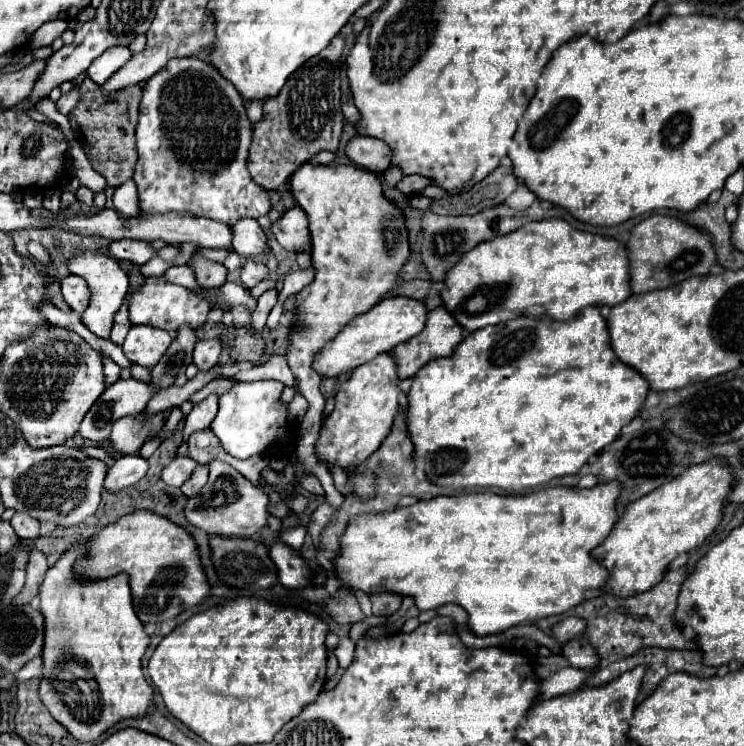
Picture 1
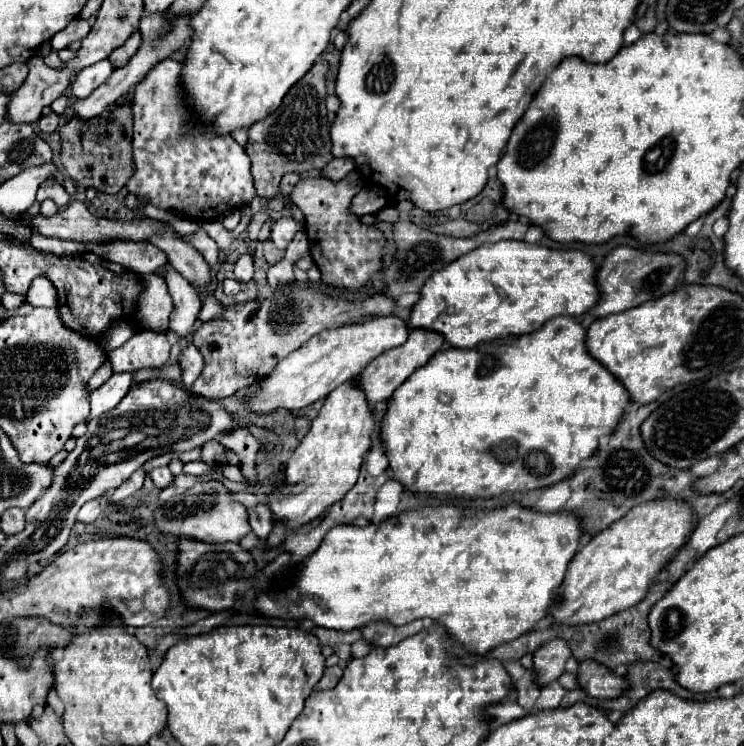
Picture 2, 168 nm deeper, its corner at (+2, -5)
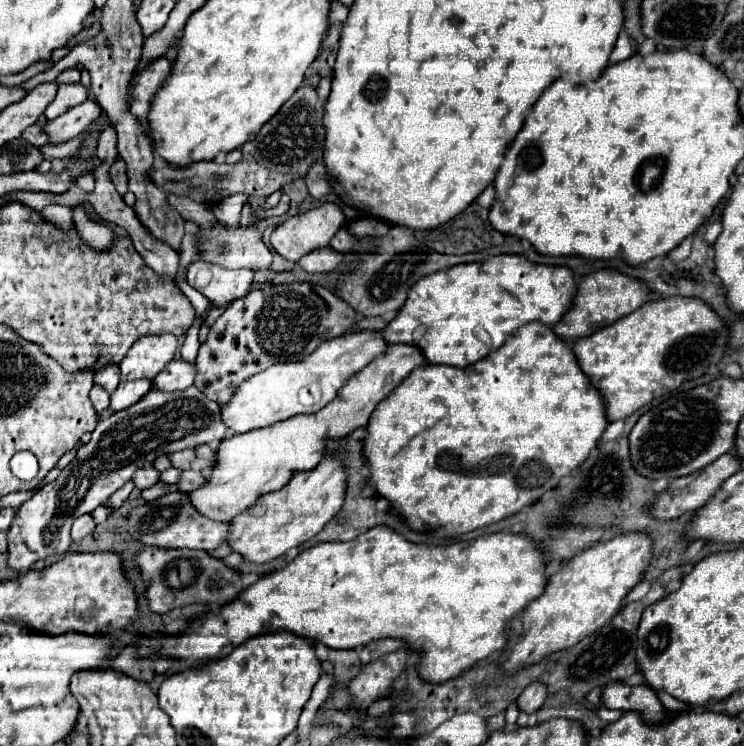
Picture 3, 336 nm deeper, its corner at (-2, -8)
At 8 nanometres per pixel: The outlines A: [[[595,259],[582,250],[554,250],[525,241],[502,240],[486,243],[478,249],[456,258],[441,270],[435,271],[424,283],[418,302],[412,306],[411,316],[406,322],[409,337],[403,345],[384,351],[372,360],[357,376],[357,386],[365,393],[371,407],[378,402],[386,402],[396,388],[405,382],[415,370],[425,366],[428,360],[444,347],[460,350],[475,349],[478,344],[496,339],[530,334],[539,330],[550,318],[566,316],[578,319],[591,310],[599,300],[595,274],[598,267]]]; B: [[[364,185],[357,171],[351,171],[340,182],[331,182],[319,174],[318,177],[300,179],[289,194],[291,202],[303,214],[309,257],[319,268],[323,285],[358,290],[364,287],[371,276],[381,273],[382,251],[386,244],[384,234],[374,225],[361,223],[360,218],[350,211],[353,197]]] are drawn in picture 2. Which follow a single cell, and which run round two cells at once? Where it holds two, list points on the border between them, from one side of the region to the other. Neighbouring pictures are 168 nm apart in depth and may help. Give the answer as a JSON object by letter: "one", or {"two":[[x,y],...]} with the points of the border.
{"A":{"two":[[410,329],[421,328],[436,332],[444,339],[447,345]]},"B":"one"}

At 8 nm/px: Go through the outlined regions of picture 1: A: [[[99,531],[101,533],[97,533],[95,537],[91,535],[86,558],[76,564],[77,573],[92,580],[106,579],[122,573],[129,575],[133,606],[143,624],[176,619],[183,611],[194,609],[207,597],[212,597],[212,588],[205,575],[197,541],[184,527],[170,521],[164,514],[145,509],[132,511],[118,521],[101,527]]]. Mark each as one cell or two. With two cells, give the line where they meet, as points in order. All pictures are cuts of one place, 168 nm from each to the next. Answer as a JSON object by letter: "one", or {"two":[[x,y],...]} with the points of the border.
{"A":"one"}

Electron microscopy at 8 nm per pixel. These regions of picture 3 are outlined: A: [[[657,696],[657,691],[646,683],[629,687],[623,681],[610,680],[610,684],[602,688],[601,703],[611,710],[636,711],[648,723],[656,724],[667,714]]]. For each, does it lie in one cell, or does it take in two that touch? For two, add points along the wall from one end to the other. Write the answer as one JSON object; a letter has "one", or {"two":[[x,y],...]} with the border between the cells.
{"A":"one"}

